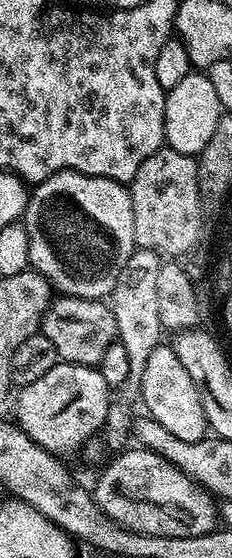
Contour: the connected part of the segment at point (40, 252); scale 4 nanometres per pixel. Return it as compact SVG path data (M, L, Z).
M56 171L32 188L23 222L27 241L31 241L29 266L53 286L54 292L99 300L113 294L115 281L119 281L119 273L123 273L123 265L127 265L127 257L135 249L135 209L131 209L126 184L78 171Z

